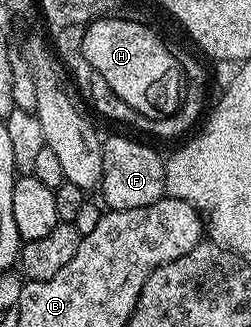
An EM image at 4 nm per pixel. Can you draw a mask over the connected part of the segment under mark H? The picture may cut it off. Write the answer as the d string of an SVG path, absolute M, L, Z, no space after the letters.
M122 17L97 18L86 27L82 51L88 64L92 64L95 75L103 78L128 108L136 108L136 112L149 118L175 114L184 101L184 78L182 82L177 56L152 27Z

